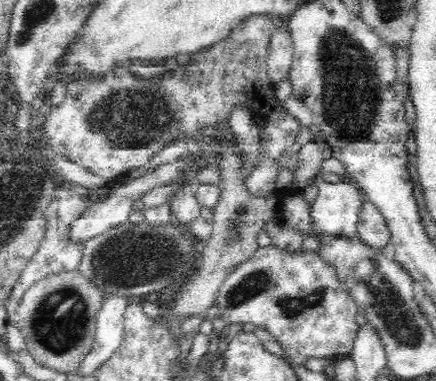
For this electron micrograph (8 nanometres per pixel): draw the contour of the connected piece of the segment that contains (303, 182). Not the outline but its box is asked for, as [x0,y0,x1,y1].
[291,141,323,191]

